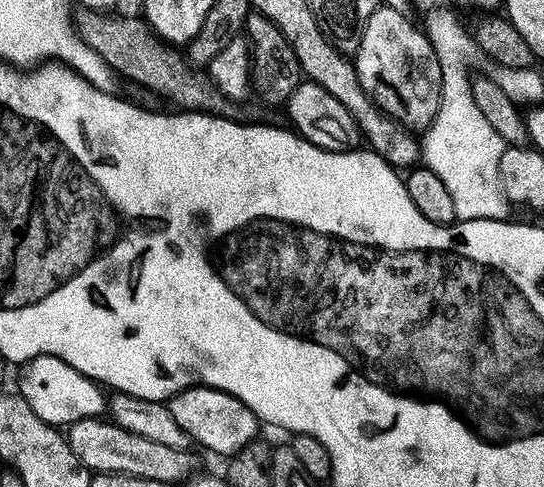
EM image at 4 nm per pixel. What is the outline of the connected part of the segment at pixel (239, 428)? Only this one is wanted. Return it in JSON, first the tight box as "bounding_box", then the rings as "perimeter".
{"bounding_box":[167,386,258,456],"perimeter":[[[191,386],[178,392],[173,398],[167,399],[167,403],[170,416],[174,416],[174,421],[184,431],[190,432],[197,447],[205,446],[216,454],[231,456],[257,437],[258,419],[255,412],[246,408],[246,404],[242,404],[242,400],[238,400],[232,394],[209,386]]]}

